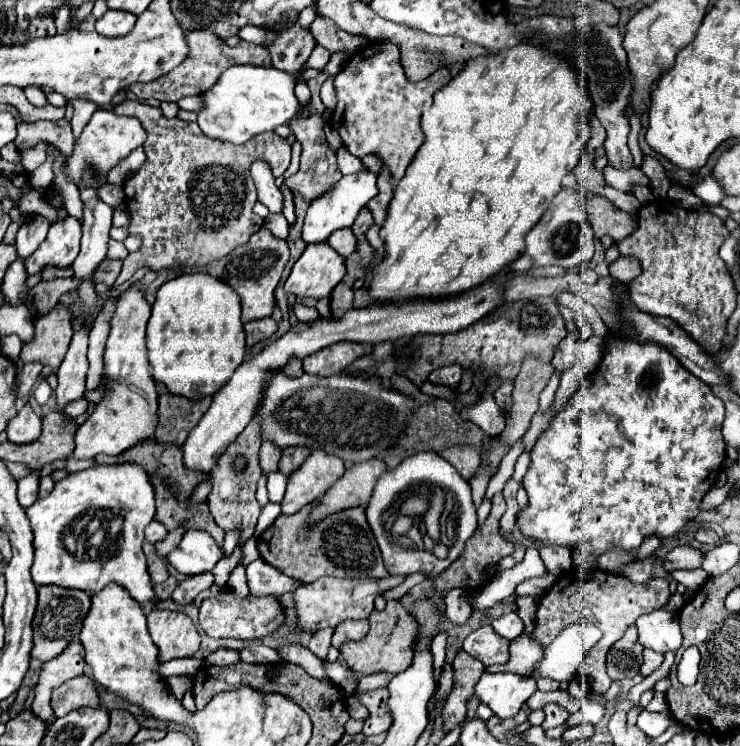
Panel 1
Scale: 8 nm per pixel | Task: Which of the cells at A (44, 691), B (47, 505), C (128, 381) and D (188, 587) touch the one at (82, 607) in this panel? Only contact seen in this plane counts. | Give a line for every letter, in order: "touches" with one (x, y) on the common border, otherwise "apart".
A: touches (63, 649)
B: touches (65, 587)
C: apart
D: apart

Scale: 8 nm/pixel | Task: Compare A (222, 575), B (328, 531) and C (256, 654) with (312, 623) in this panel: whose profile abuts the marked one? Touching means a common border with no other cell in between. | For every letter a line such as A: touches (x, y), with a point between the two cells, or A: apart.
A: apart
B: touches (344, 578)
C: apart

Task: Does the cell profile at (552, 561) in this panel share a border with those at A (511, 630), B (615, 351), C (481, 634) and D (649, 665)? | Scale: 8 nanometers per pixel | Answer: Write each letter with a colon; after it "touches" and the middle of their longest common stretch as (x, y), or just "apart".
A: apart
B: touches (556, 544)
C: apart
D: apart

